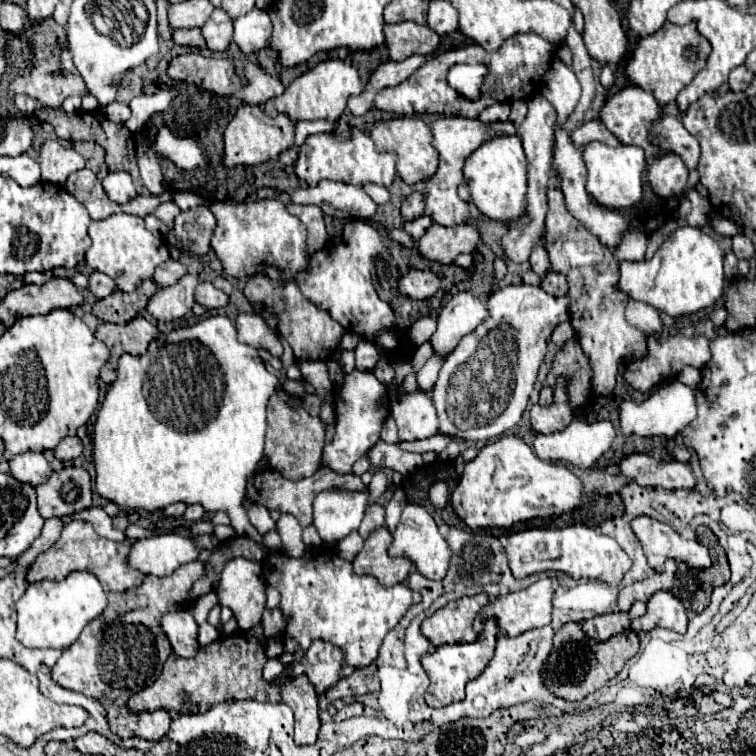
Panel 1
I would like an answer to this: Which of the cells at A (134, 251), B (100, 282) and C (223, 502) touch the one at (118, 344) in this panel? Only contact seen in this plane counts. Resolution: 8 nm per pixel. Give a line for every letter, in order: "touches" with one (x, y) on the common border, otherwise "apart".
A: apart
B: apart
C: touches (132, 356)

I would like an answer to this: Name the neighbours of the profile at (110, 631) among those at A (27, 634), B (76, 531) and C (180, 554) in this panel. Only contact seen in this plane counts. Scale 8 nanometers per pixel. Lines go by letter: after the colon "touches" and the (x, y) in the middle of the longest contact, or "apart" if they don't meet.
A: touches (89, 622)
B: touches (128, 588)
C: touches (173, 571)

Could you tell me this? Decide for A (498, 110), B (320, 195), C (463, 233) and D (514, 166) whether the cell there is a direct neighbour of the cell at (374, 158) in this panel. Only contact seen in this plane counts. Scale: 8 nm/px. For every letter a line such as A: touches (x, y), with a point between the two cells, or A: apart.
A: apart
B: touches (332, 180)
C: apart
D: apart

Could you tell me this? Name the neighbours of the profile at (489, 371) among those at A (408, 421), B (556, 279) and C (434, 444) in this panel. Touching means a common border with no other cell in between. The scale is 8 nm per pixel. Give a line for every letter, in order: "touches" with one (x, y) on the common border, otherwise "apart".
A: touches (436, 414)
B: touches (552, 294)
C: touches (447, 435)

